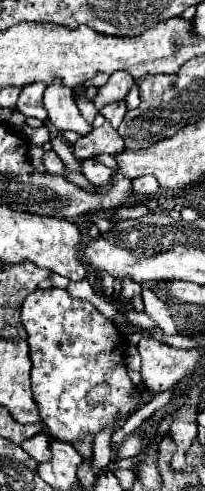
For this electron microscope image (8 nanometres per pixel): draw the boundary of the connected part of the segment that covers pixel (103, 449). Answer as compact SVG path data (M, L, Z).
M106 427L100 435L96 435L94 439L94 463L92 463L92 469L96 471L96 475L104 473L102 469L112 461L112 433L114 433L116 427Z

